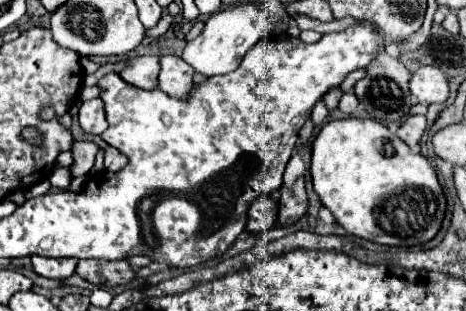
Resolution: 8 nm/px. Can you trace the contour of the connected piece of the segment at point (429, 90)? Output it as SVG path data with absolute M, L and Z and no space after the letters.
M419 67L413 73L409 87L419 103L445 103L449 97L447 77L439 67Z

